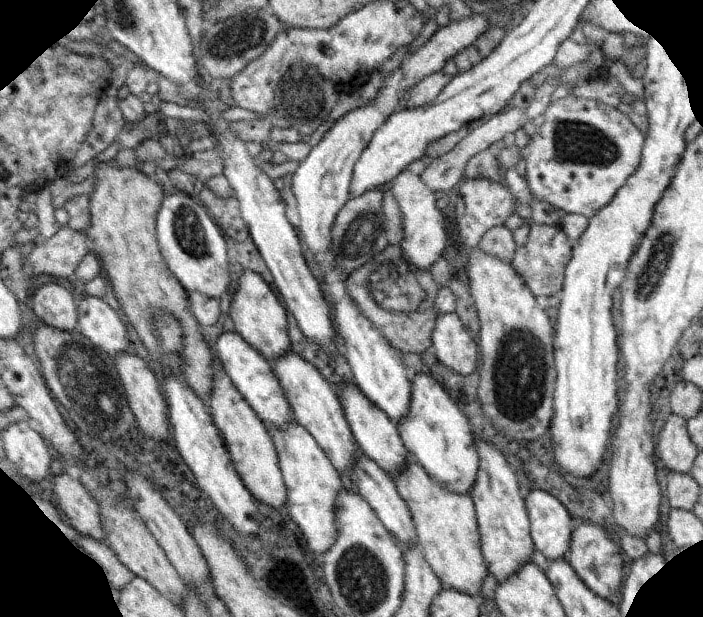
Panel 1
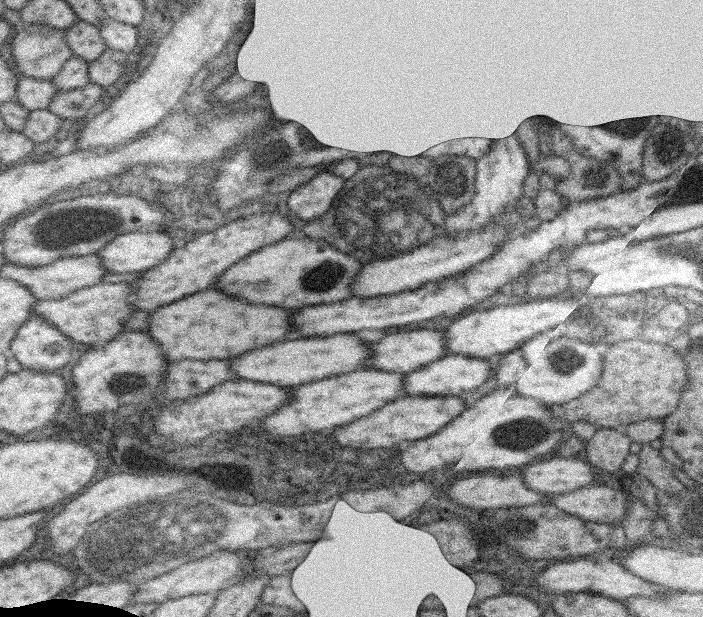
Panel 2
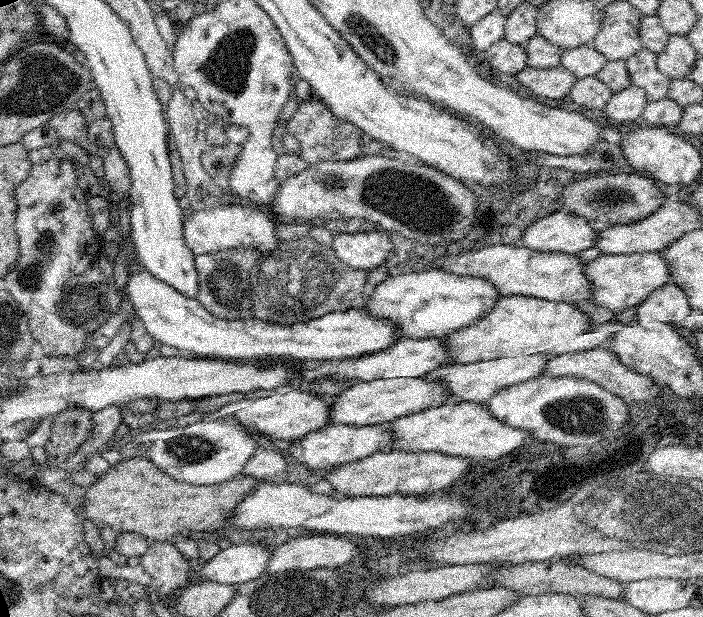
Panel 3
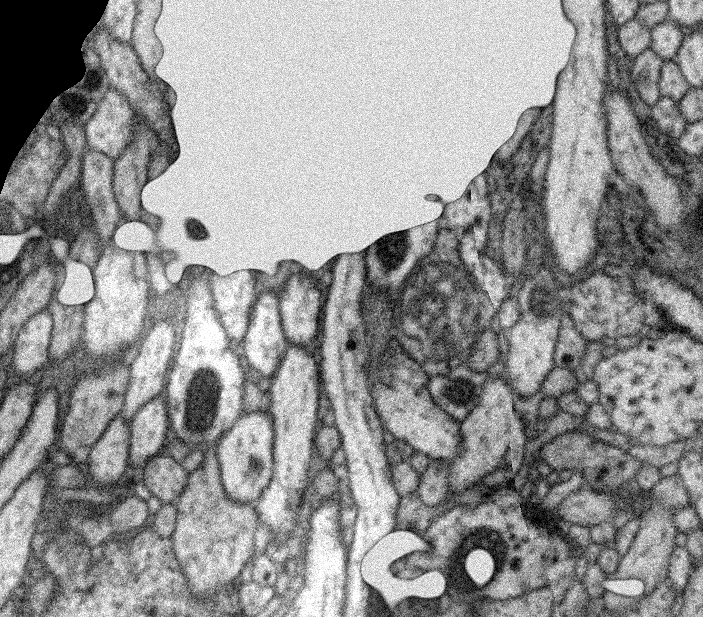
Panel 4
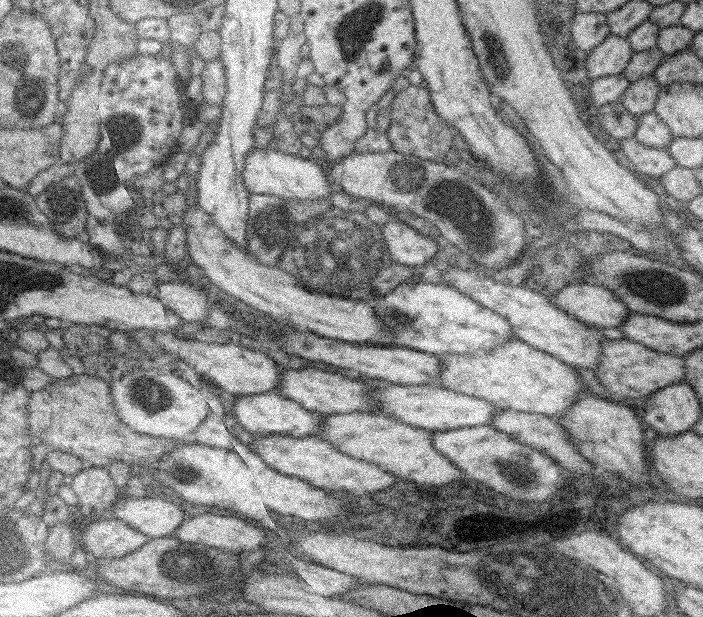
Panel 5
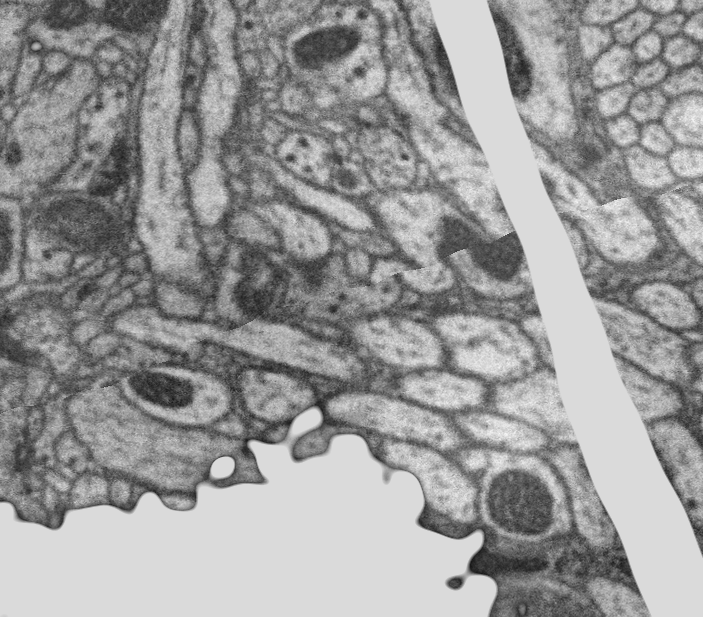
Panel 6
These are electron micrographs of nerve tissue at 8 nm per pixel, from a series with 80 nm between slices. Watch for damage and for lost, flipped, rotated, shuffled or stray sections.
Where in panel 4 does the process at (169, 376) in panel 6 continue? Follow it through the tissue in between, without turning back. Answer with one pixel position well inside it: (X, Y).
(245, 456)

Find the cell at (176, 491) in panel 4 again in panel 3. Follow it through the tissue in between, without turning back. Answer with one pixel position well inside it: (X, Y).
(170, 570)

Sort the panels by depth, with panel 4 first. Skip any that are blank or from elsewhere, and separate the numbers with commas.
4, 2, 5, 3, 1, 6

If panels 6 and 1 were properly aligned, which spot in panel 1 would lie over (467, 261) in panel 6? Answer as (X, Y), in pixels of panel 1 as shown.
(493, 376)

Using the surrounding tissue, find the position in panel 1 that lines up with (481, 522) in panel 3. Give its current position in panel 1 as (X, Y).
(226, 525)

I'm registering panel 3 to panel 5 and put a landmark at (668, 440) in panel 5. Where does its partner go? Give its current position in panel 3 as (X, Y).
(700, 329)

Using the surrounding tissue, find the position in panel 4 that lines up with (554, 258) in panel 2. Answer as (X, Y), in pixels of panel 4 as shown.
(347, 461)

